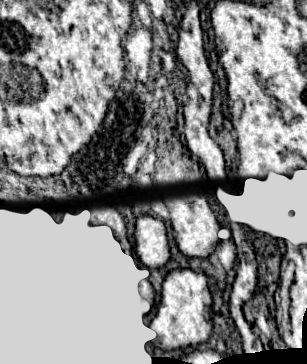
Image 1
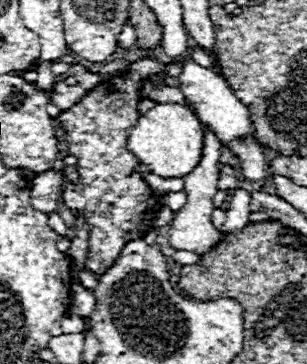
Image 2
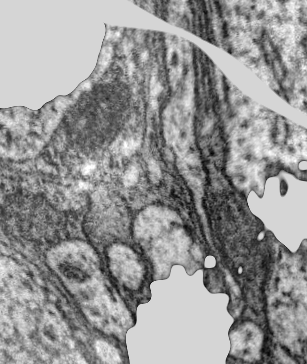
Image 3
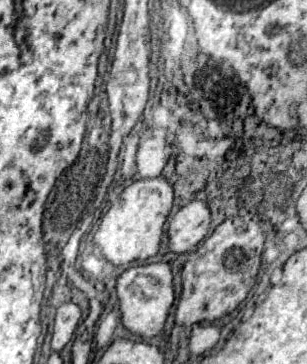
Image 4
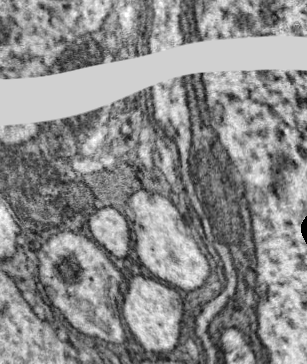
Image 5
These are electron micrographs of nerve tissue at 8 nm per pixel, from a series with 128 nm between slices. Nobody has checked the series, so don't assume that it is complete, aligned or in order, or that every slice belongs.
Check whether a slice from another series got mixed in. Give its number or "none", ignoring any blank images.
2

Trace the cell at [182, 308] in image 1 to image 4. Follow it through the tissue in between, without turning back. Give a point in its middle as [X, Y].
[145, 293]

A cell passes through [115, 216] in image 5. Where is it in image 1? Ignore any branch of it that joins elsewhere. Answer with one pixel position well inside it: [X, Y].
[151, 244]

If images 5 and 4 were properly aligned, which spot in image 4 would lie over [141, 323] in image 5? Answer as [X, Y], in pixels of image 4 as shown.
[165, 301]

